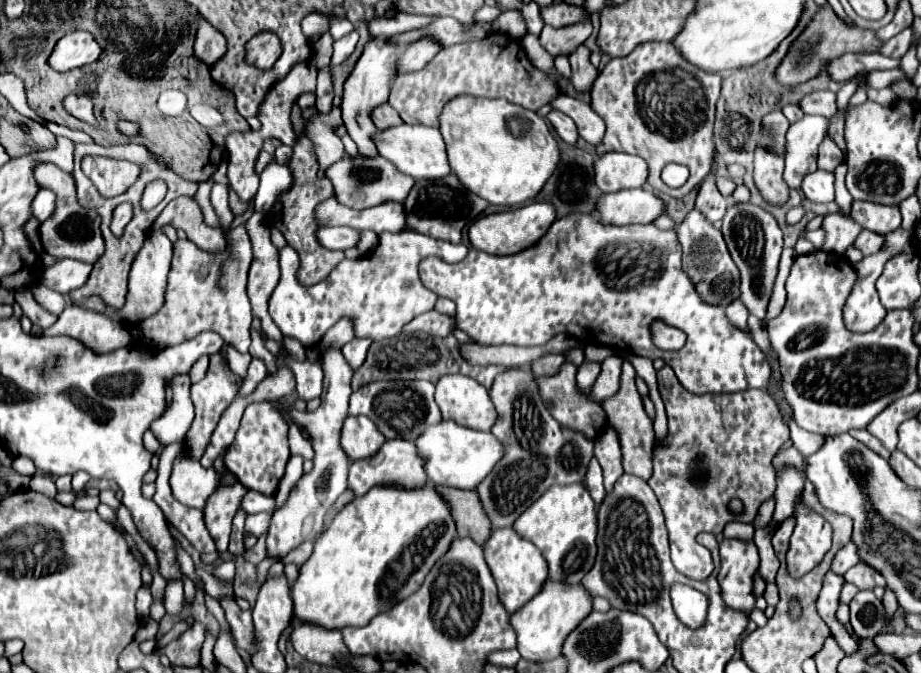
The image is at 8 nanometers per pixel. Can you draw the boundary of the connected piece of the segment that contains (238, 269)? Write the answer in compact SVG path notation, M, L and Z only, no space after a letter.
M245 223L229 229L227 249L221 253L203 251L195 247L189 239L179 239L173 243L173 261L167 275L165 303L163 307L137 325L139 337L145 345L167 345L185 343L199 335L199 331L215 331L223 341L235 347L239 353L247 353L251 345L251 305L245 293L247 271L251 265L251 239L247 235Z

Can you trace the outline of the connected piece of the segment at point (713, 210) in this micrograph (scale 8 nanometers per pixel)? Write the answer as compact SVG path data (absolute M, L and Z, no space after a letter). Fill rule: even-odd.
M707 175L705 181L701 183L695 209L701 211L705 215L705 219L711 221L711 223L715 223L723 217L723 213L727 209L727 199L717 191L713 175Z

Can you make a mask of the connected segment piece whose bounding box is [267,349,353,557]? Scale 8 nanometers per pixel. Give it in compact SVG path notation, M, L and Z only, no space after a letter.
M327 349L323 351L323 371L325 371L325 381L323 381L323 393L321 393L321 405L313 412L300 412L294 407L290 414L299 425L305 425L313 449L315 449L315 459L313 459L313 469L311 473L305 473L291 489L289 499L281 509L273 513L269 535L267 535L267 553L273 557L285 557L291 549L301 545L307 539L315 539L317 533L323 529L323 521L335 499L347 489L347 471L351 461L347 459L347 453L343 451L339 439L341 439L341 427L343 419L347 419L347 407L349 407L349 397L351 397L351 375L353 369L347 365L347 361L341 355L341 349Z

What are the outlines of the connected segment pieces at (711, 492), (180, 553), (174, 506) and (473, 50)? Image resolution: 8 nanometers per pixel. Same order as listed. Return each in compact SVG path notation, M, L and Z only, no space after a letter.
M667 365L657 371L657 383L667 409L669 431L661 441L655 439L653 475L649 479L649 487L655 491L665 515L665 525L669 529L670 557L675 569L691 579L705 579L713 571L713 561L711 553L695 541L695 535L701 531L711 531L713 535L723 533L725 525L737 519L737 515L727 511L727 503L733 497L739 497L745 503L743 515L757 515L759 505L765 499L773 497L775 469L771 465L771 459L777 455L779 447L789 441L789 427L785 425L777 403L761 389L731 395L693 395L681 387L677 375Z
M173 537L173 539L177 552L177 559L180 563L182 572L186 574L195 583L196 589L200 590L202 588L201 586L203 586L203 581L200 580L201 578L194 572L195 565L191 556L189 556L189 554L183 550L180 545L180 542L176 538Z
M174 443L164 447L159 460L153 500L163 511L168 524L175 527L177 531L181 531L181 533L191 541L191 545L193 545L197 551L201 551L201 564L214 565L219 558L219 554L215 543L213 543L213 539L211 539L211 535L209 535L209 531L207 531L207 527L205 527L205 523L203 523L203 513L201 513L201 509L189 509L189 507L185 507L185 505L181 505L179 501L173 499L169 478L173 468L172 463L174 463L177 455L181 453L182 448L183 443Z
M491 33L489 37L445 47L427 67L407 75L399 75L391 87L389 105L401 115L409 125L439 125L439 113L447 101L457 95L475 95L475 97L503 97L509 103L539 109L547 105L559 91L555 83L537 71L525 55L513 57L513 39L503 33Z

